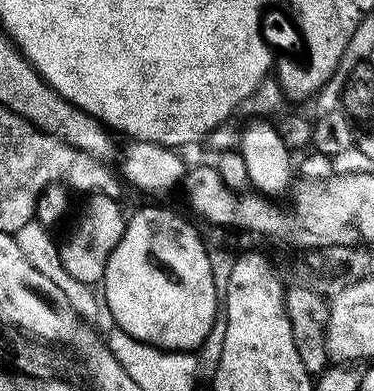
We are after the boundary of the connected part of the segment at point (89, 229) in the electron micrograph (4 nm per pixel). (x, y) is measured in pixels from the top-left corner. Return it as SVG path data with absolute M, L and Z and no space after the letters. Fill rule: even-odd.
M101 192L88 195L87 205L79 216L79 225L67 236L67 241L62 241L59 249L59 257L65 270L71 277L77 278L79 286L98 285L102 281L105 270L109 266L109 258L113 250L117 250L117 244L127 229L128 213L123 213L120 202L114 196L106 196Z

